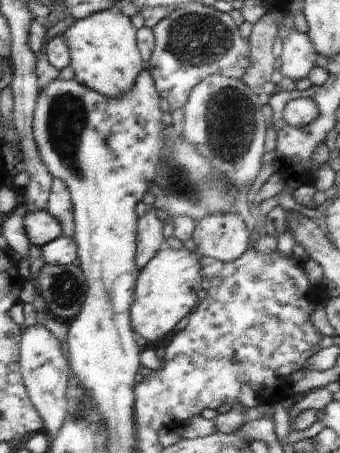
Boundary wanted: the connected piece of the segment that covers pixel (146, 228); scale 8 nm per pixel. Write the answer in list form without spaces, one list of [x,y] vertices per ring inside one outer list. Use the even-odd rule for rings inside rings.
[[[149,205],[148,211],[138,217],[136,265],[141,269],[160,251],[164,241],[162,230],[164,224],[161,221],[162,214],[153,205]]]

